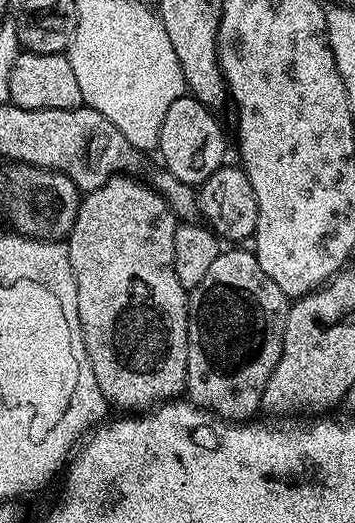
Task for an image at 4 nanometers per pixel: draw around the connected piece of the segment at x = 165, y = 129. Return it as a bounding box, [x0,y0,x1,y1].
[158,95,227,187]

